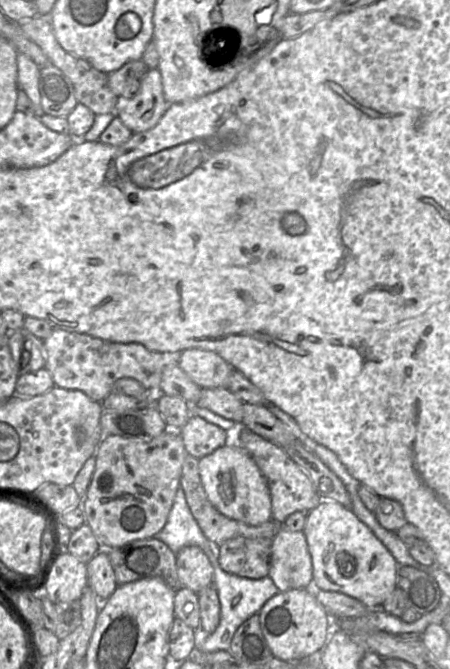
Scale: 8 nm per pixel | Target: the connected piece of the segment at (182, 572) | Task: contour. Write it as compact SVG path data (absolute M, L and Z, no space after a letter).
M198 546L181 548L176 554L176 568L181 587L199 593L213 584L213 567Z

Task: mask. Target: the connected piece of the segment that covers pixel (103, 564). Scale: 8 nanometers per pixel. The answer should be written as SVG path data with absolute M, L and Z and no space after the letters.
M105 549L100 550L87 563L88 586L100 602L107 600L116 590L118 584L115 573Z

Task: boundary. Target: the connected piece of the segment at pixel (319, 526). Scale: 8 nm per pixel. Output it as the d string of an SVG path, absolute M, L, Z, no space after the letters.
M323 500L308 512L303 532L313 564L313 590L347 594L370 609L380 609L396 589L399 564L351 508Z

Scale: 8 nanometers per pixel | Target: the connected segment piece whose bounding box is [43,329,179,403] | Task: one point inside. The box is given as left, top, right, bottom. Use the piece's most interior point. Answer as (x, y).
(76, 361)

